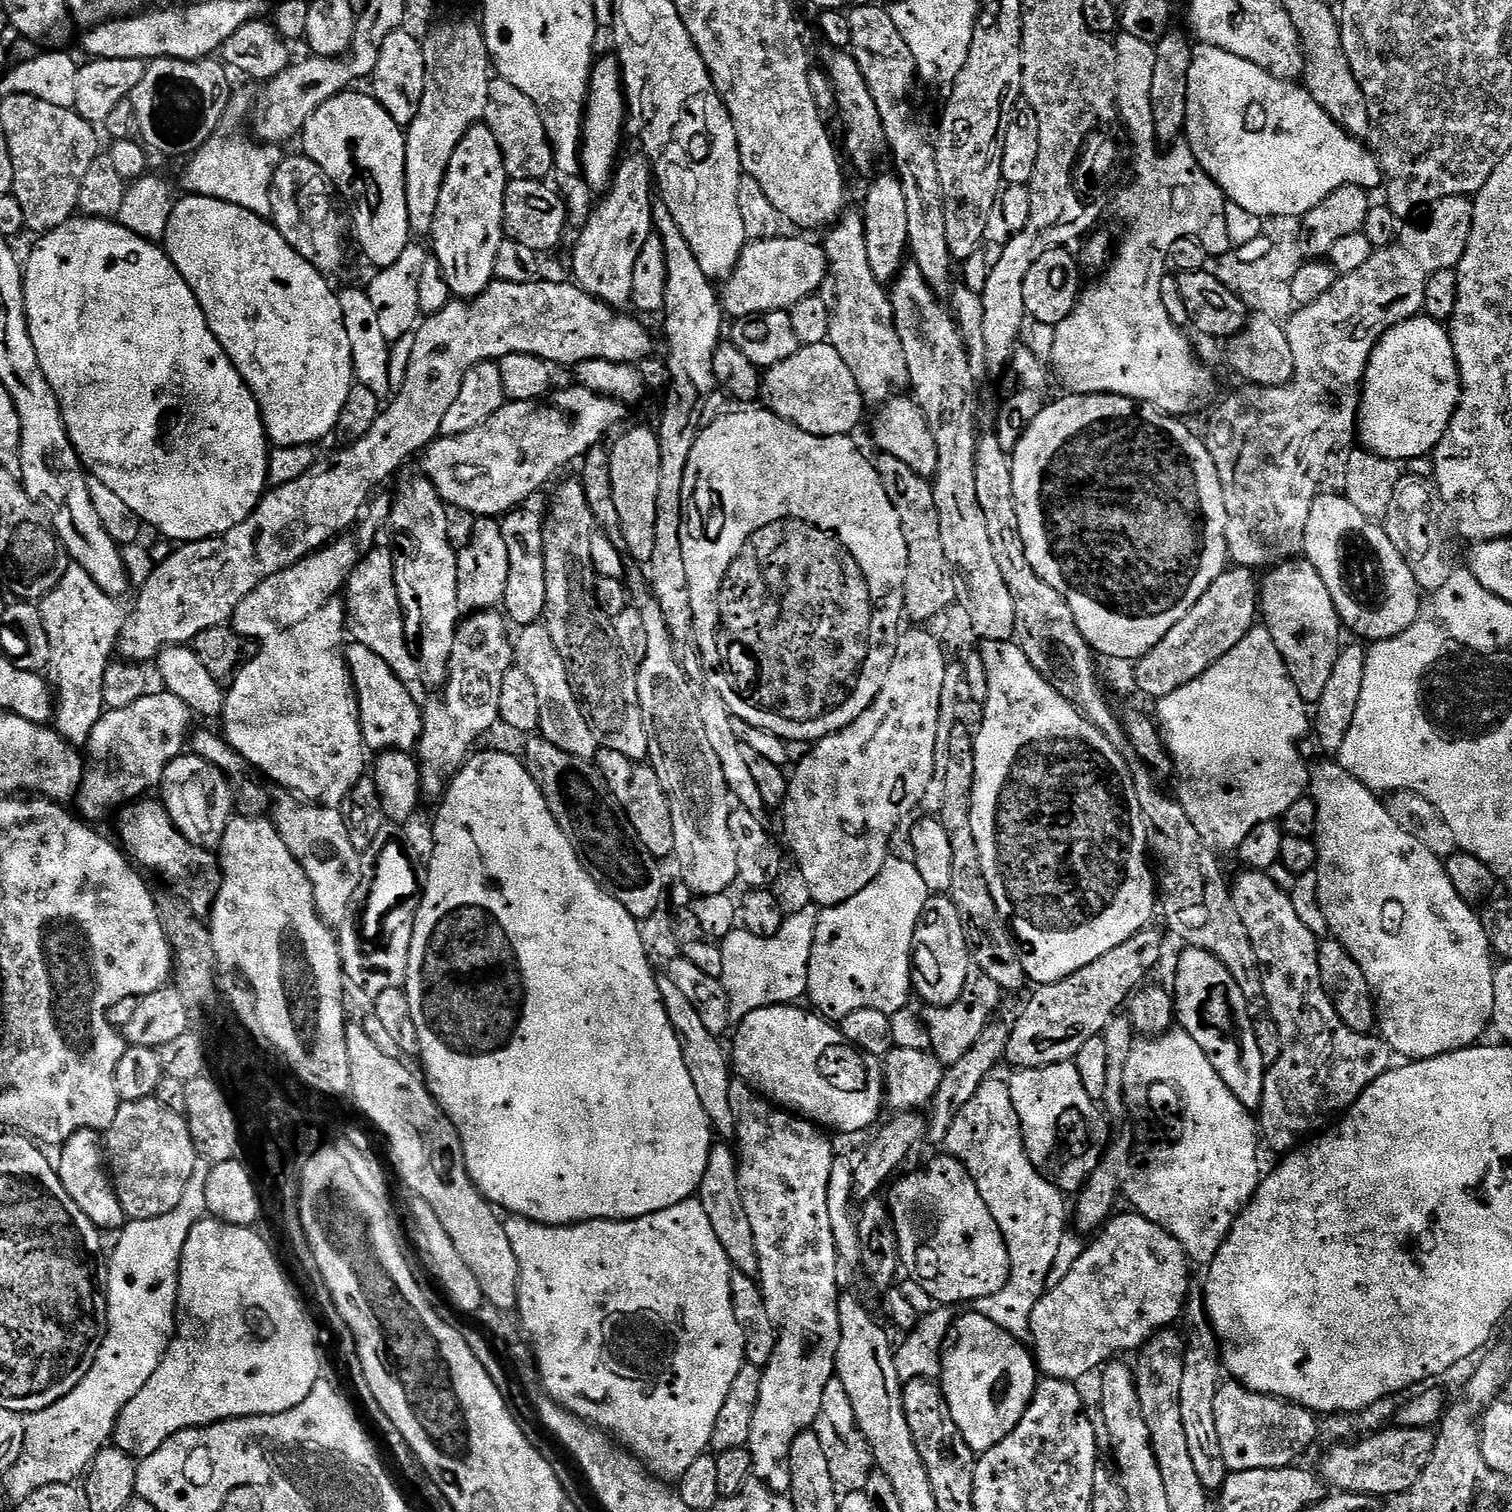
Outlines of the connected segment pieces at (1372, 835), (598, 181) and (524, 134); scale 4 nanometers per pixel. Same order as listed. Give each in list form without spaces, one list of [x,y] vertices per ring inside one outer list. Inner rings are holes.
[[[1339,762],[1332,764],[1312,764],[1310,768],[1310,795],[1316,801],[1318,810],[1318,826],[1314,843],[1316,845],[1317,860],[1315,872],[1318,876],[1318,900],[1322,912],[1328,922],[1329,933],[1340,941],[1340,945],[1352,955],[1354,962],[1362,970],[1368,985],[1372,987],[1372,995],[1378,1001],[1378,1032],[1397,1057],[1407,1058],[1409,1061],[1429,1060],[1447,1052],[1457,1052],[1463,1048],[1473,1047],[1476,1040],[1484,1031],[1489,1031],[1494,1014],[1494,953],[1492,943],[1486,938],[1486,930],[1482,926],[1477,909],[1460,897],[1458,890],[1454,890],[1454,882],[1444,869],[1444,860],[1435,856],[1418,838],[1406,834],[1390,818],[1385,801],[1375,792],[1371,792],[1358,778],[1354,778]]]
[[[608,54],[592,65],[592,77],[588,80],[588,102],[584,106],[584,135],[580,146],[582,180],[585,180],[597,194],[609,187],[618,163],[620,135],[626,124],[626,101],[624,83],[620,80],[620,61]]]
[[[499,78],[493,79],[482,120],[488,125],[494,138],[498,138],[509,180],[544,180],[548,175],[553,175],[552,147],[548,141],[546,126],[534,102],[530,102],[530,98],[526,98],[526,94],[518,90],[518,86],[510,86],[510,82]]]

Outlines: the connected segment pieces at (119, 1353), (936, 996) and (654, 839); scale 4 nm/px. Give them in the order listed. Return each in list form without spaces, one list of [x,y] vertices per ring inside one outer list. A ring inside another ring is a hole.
[[[197,1159],[194,1166],[194,1174],[190,1178],[190,1182],[186,1186],[186,1194],[182,1194],[182,1202],[178,1202],[178,1206],[170,1212],[158,1218],[150,1220],[128,1220],[125,1223],[122,1231],[119,1233],[120,1241],[116,1244],[116,1249],[112,1252],[112,1261],[107,1261],[106,1264],[106,1299],[108,1302],[108,1331],[103,1333],[102,1343],[94,1366],[86,1374],[86,1378],[82,1378],[82,1382],[78,1382],[78,1386],[70,1394],[66,1394],[66,1398],[62,1398],[58,1402],[54,1402],[54,1406],[46,1406],[37,1412],[30,1412],[25,1415],[24,1425],[26,1426],[26,1442],[24,1443],[24,1453],[22,1458],[18,1458],[18,1462],[6,1474],[7,1495],[13,1501],[19,1502],[26,1499],[30,1494],[34,1494],[43,1488],[49,1488],[55,1484],[71,1484],[79,1481],[80,1475],[89,1471],[90,1465],[101,1452],[106,1448],[106,1445],[113,1439],[116,1430],[116,1419],[120,1416],[120,1411],[126,1406],[126,1402],[130,1402],[130,1398],[134,1398],[138,1394],[138,1390],[142,1390],[142,1386],[146,1386],[146,1382],[150,1382],[150,1378],[154,1375],[154,1370],[158,1370],[158,1366],[164,1357],[164,1351],[170,1346],[170,1342],[174,1339],[176,1331],[176,1299],[178,1298],[178,1278],[180,1277],[180,1259],[182,1258],[182,1250],[186,1246],[186,1238],[190,1234],[192,1227],[198,1221],[205,1219],[208,1212],[208,1203],[206,1202],[206,1182],[212,1173],[212,1164],[208,1160]]]
[[[929,895],[920,921],[916,923],[912,943],[912,987],[915,995],[920,995],[925,1005],[950,1007],[961,999],[970,983],[968,966],[970,968],[970,953],[962,930],[962,918],[958,918],[958,906],[951,895]]]
[[[600,748],[594,763],[604,781],[608,783],[608,789],[614,794],[618,806],[622,806],[634,834],[640,839],[644,849],[657,858],[671,857],[674,853],[674,822],[670,818],[670,802],[651,763],[631,760],[626,758],[626,754],[618,754],[618,750],[609,748]]]

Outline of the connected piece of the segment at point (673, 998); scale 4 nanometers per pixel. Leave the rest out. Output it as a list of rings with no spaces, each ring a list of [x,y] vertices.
[[[657,975],[656,985],[662,994],[662,1002],[674,1026],[676,1037],[680,1040],[682,1054],[686,1058],[686,1070],[690,1070],[690,1082],[694,1082],[694,1090],[698,1090],[698,1102],[702,1102],[702,1110],[706,1110],[713,1133],[720,1138],[735,1137],[734,1110],[730,1110],[730,1086],[734,1079],[734,1072],[730,1067],[725,1045],[723,1048],[720,1045],[721,1041],[714,1034],[710,1034],[710,1030],[706,1030],[698,1010],[690,1006],[690,1001],[682,995],[682,990],[678,990],[678,986],[674,986],[674,982],[668,975]]]

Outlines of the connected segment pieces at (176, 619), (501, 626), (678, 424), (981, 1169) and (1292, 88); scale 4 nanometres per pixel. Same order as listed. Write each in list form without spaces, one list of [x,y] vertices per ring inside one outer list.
[[[537,278],[530,282],[493,279],[481,296],[474,296],[467,302],[453,299],[444,308],[429,315],[415,329],[414,350],[410,350],[404,381],[387,401],[388,409],[385,407],[379,413],[370,432],[361,440],[347,445],[342,450],[345,452],[336,452],[325,460],[324,457],[317,459],[314,467],[302,474],[302,478],[294,478],[294,482],[265,491],[260,497],[259,506],[246,518],[246,522],[234,526],[224,536],[181,543],[177,552],[170,553],[161,564],[159,561],[153,567],[150,578],[139,585],[136,605],[125,615],[118,641],[119,655],[124,655],[121,657],[128,662],[155,661],[166,648],[191,645],[192,639],[202,634],[202,630],[227,625],[234,610],[238,610],[238,602],[266,582],[266,578],[319,552],[329,542],[347,533],[361,519],[370,500],[368,491],[378,487],[383,480],[390,479],[410,456],[415,452],[423,453],[440,436],[442,418],[446,410],[450,410],[450,402],[458,398],[466,370],[475,364],[499,362],[507,355],[532,355],[552,366],[575,366],[590,359],[639,365],[640,360],[651,354],[652,336],[634,317],[619,316],[616,313],[619,311],[613,305],[591,296],[575,282],[555,284],[552,280],[544,279]]]
[[[498,610],[471,613],[457,625],[448,663],[448,679],[442,688],[444,702],[432,700],[423,705],[422,734],[414,749],[416,763],[420,765],[420,791],[433,802],[443,797],[450,781],[473,751],[472,743],[483,732],[497,727],[503,679],[507,670],[514,666],[515,659],[508,628],[505,615]]]
[[[656,202],[652,205],[652,219],[654,221],[655,231],[664,243],[665,262],[666,262],[666,282],[665,282],[665,300],[662,309],[662,317],[664,316],[664,332],[668,335],[668,401],[664,404],[664,414],[660,418],[660,428],[658,427],[658,435],[660,437],[660,469],[658,470],[658,522],[654,526],[654,558],[646,565],[646,576],[650,581],[650,596],[658,602],[658,606],[662,610],[662,614],[666,617],[666,630],[670,630],[670,638],[674,646],[674,654],[678,658],[678,662],[682,666],[682,670],[686,674],[686,678],[694,686],[700,686],[705,683],[706,677],[704,674],[704,665],[701,664],[696,646],[696,631],[694,630],[694,610],[690,606],[690,582],[686,582],[686,561],[682,559],[682,522],[684,521],[684,507],[682,506],[682,478],[686,474],[686,462],[690,462],[690,450],[694,450],[694,442],[698,438],[702,425],[705,423],[704,407],[708,404],[708,399],[712,396],[712,391],[717,391],[718,385],[716,376],[712,372],[712,359],[716,353],[716,349],[722,343],[720,337],[720,327],[726,321],[725,313],[722,311],[722,300],[714,289],[713,281],[709,280],[706,274],[702,274],[702,266],[698,266],[698,258],[694,258],[694,250],[690,250],[690,242],[686,242],[686,238],[682,238],[682,230],[678,230],[678,226],[674,222],[674,218],[668,213],[668,207],[662,202]]]
[[[996,1079],[984,1080],[974,1098],[960,1108],[943,1147],[947,1155],[961,1160],[976,1179],[982,1202],[990,1206],[990,1214],[994,1214],[1010,1254],[1008,1284],[998,1294],[971,1301],[971,1311],[990,1318],[994,1326],[1006,1330],[1014,1339],[1028,1342],[1032,1338],[1032,1311],[1045,1294],[1046,1276],[1054,1266],[1058,1246],[1066,1233],[1064,1219],[1069,1219],[1070,1212],[1064,1209],[1065,1193],[1032,1165],[1024,1149],[1024,1135],[1014,1102],[1010,1102],[1008,1085],[1003,1079]]]
[[[1197,43],[1193,47],[1190,70],[1186,78],[1186,122],[1182,136],[1188,149],[1194,154],[1194,158],[1198,158],[1202,170],[1206,170],[1208,177],[1224,192],[1225,201],[1237,203],[1247,213],[1261,218],[1274,215],[1292,215],[1303,218],[1324,199],[1329,198],[1330,194],[1334,194],[1339,188],[1346,187],[1347,184],[1365,190],[1373,190],[1372,188],[1381,187],[1382,184],[1380,162],[1374,155],[1373,149],[1371,147],[1368,147],[1369,149],[1363,148],[1360,145],[1363,143],[1357,137],[1350,136],[1346,129],[1338,126],[1338,122],[1334,122],[1334,118],[1330,118],[1330,114],[1326,114],[1326,110],[1322,110],[1322,106],[1318,106],[1318,102],[1314,102],[1314,98],[1307,88],[1291,80],[1280,80],[1268,70],[1262,69],[1261,66],[1256,66],[1253,62],[1248,62],[1235,54],[1227,53],[1226,50],[1219,49],[1218,46]]]

